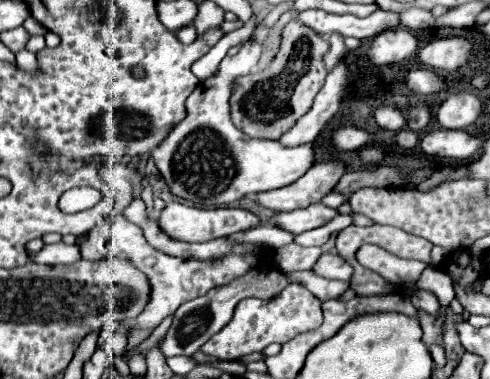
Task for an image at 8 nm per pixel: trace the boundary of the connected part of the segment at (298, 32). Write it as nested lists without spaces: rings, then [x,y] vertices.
[[[292,20],[284,28],[282,48],[274,62],[258,72],[248,74],[236,80],[236,90],[230,98],[232,122],[236,128],[246,132],[252,138],[270,138],[278,140],[284,132],[288,132],[300,116],[304,116],[312,108],[312,100],[318,90],[324,86],[324,78],[328,68],[322,58],[328,52],[330,44],[312,28],[304,28],[298,20]]]

